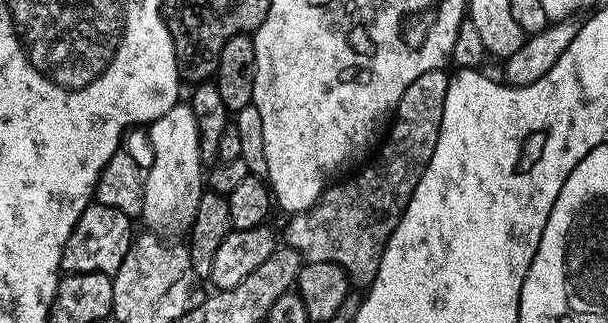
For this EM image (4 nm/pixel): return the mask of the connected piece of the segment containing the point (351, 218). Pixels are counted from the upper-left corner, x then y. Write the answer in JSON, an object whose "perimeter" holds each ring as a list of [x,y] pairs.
{"perimeter":[[[445,69],[429,70],[408,84],[392,115],[394,127],[391,130],[389,127],[373,159],[374,166],[363,165],[350,176],[355,178],[347,177],[331,185],[312,209],[293,215],[286,226],[285,245],[295,249],[306,262],[338,264],[355,287],[369,288],[374,283],[384,248],[392,232],[396,232],[396,224],[405,216],[408,200],[412,200],[412,192],[416,192],[416,184],[420,184],[432,152],[436,152],[444,116],[444,96],[448,96],[451,80],[451,75],[446,73]]]}

